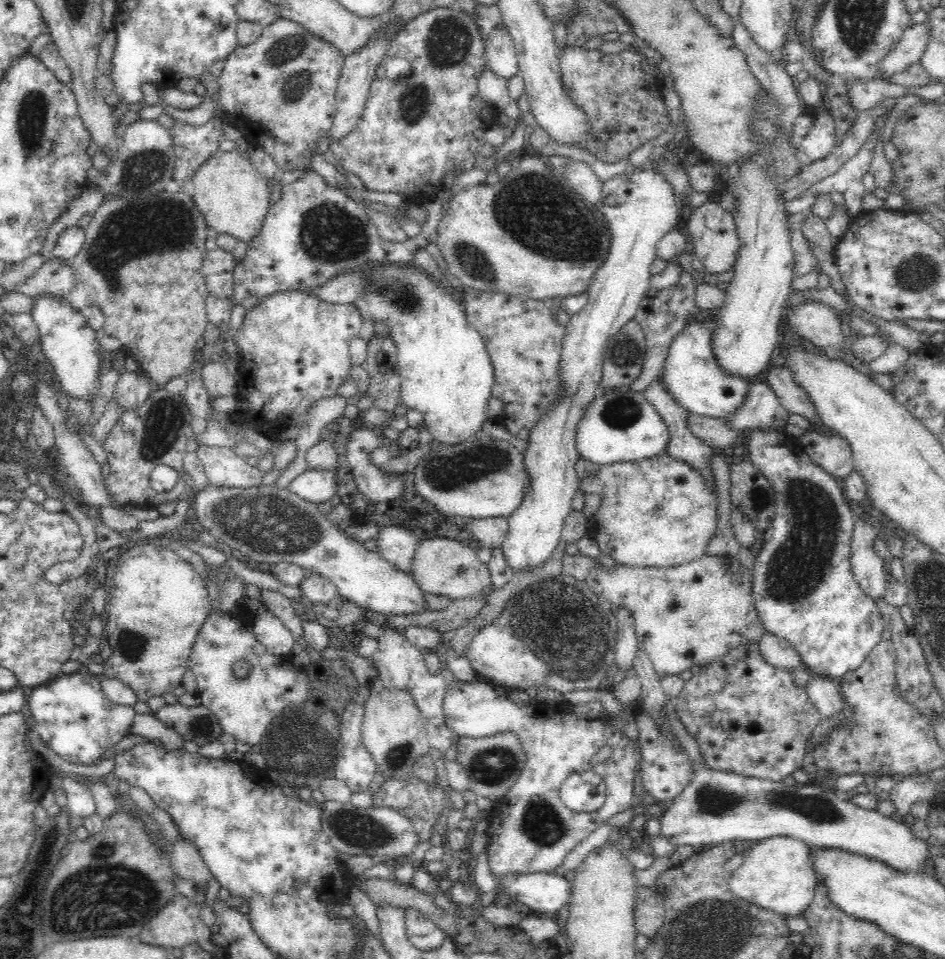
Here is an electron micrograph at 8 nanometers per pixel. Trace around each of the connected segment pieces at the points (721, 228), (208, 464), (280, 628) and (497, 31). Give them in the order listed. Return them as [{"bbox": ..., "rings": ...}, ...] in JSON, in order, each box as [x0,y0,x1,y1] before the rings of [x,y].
[{"bbox":[686,200,738,274],"rings":[[[708,200],[702,206],[692,208],[686,220],[687,234],[692,237],[689,251],[702,262],[706,274],[722,274],[733,270],[738,254],[738,237],[734,227],[734,217],[716,203]]]},{"bbox":[196,446,264,488],"rings":[[[199,446],[196,450],[200,462],[203,464],[209,482],[224,488],[248,488],[262,484],[264,473],[257,466],[252,467],[246,458],[234,453],[234,450],[224,447]]]},{"bbox":[251,606,295,655],"rings":[[[258,606],[251,629],[268,652],[275,655],[292,655],[295,636],[265,607]]]},{"bbox":[485,24,518,79],"rings":[[[501,24],[494,26],[485,38],[487,68],[502,78],[508,79],[518,74],[518,57],[510,33]]]}]

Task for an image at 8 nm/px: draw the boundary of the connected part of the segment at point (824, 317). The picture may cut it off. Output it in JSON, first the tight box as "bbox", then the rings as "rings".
{"bbox":[785,302,858,362],"rings":[[[820,302],[802,304],[794,310],[788,310],[785,321],[792,327],[794,334],[802,337],[802,342],[810,342],[816,351],[829,358],[844,362],[837,355],[843,349],[850,351],[850,354],[858,359],[852,350],[852,343],[841,330],[836,310],[830,306]]]}

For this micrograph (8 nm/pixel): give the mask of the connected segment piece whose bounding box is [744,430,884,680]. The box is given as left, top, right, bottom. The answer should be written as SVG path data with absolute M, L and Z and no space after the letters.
M754 430L748 436L748 441L744 443L744 448L746 449L745 457L770 481L777 496L774 518L770 526L762 532L761 550L754 557L754 569L751 571L753 599L761 626L768 633L788 641L790 646L798 651L803 663L812 675L840 680L846 673L856 670L866 660L870 651L882 640L882 632L884 630L883 616L878 605L862 590L862 587L856 582L854 573L852 573L852 564L850 562L851 536L856 515L850 509L850 505L846 498L844 498L843 491L836 483L835 477L828 474L819 464L812 462L810 456L806 454L806 451L800 444L799 438L790 438L785 430L782 432Z

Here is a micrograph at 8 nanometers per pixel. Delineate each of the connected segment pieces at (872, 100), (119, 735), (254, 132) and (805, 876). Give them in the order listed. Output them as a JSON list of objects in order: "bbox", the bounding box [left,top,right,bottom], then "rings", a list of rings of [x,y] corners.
[{"bbox":[846,80,918,112],"rings":[[[869,80],[866,84],[853,84],[847,88],[846,102],[856,112],[865,111],[880,103],[886,97],[903,97],[910,94],[918,94],[917,88],[906,88],[889,84],[888,81]]]},{"bbox":[26,670,136,765],"rings":[[[76,670],[32,687],[26,698],[34,730],[58,756],[77,765],[91,765],[128,734],[136,712],[132,706],[117,705],[104,697],[95,670]]]},{"bbox":[217,17,345,173],"rings":[[[280,17],[263,27],[258,40],[246,46],[236,46],[225,58],[224,68],[217,79],[220,104],[230,112],[230,124],[243,134],[249,146],[265,150],[274,159],[280,173],[306,168],[306,148],[318,146],[321,137],[330,132],[344,59],[345,56],[326,40],[308,32],[297,22]]]},{"bbox":[728,836,818,917],"rings":[[[774,836],[758,841],[743,854],[742,864],[728,875],[732,894],[760,906],[762,909],[786,917],[801,917],[814,898],[818,874],[813,867],[813,848],[802,840],[788,836]]]}]

